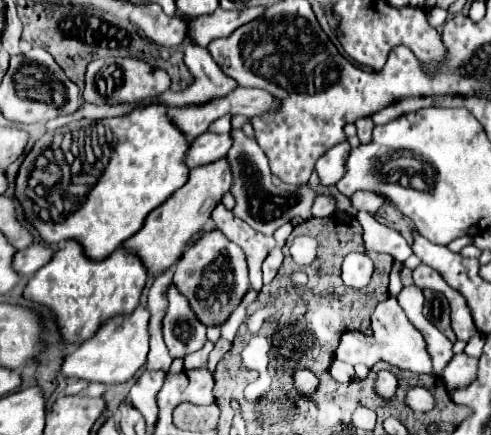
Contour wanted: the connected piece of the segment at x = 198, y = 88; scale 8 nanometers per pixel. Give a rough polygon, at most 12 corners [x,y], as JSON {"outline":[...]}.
{"outline":[[184,41],[184,63],[194,83],[182,93],[164,91],[152,103],[200,105],[228,95],[238,83],[212,55]]}

